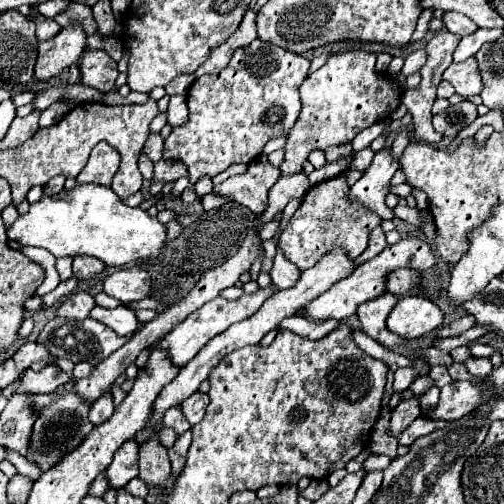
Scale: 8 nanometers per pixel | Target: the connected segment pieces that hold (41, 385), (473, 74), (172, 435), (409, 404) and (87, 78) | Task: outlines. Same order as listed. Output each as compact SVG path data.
M47 365L39 373L27 369L21 375L21 387L17 389L16 393L53 393L59 385L63 385L67 381L69 381L69 377L57 365Z
M475 57L463 61L463 63L453 63L445 69L443 73L443 79L449 81L457 95L469 99L473 95L479 95L481 89L483 89L483 83L481 83L481 75L479 75L479 69L477 69L477 61Z
M161 427L161 429L157 431L157 437L159 437L161 445L169 449L169 447L173 447L173 443L175 443L175 439L177 439L177 433L175 433L173 429L169 429L169 427Z
M411 397L409 401L401 401L397 409L391 415L391 425L389 425L389 435L391 437L401 437L401 433L421 415L419 411L419 401L417 397Z
M87 51L79 59L81 81L101 91L113 91L115 79L119 77L117 63L105 51Z

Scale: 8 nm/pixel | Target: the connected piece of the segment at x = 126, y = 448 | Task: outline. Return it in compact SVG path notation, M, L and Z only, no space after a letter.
M125 441L121 449L117 449L113 463L107 467L107 479L113 485L113 489L125 487L133 477L137 477L137 453L139 443L137 441Z

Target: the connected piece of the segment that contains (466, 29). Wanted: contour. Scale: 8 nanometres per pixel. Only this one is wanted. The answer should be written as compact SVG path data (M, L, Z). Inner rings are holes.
M447 11L443 15L443 23L451 33L459 33L459 35L469 35L477 29L477 25L471 19L467 19L465 15L455 13L455 11Z

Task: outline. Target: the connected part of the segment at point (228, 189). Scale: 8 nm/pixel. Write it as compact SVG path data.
M257 157L247 165L247 171L241 175L233 175L227 181L213 187L215 195L229 197L245 207L249 207L255 215L265 211L267 193L279 179L279 169L273 167L267 157Z

